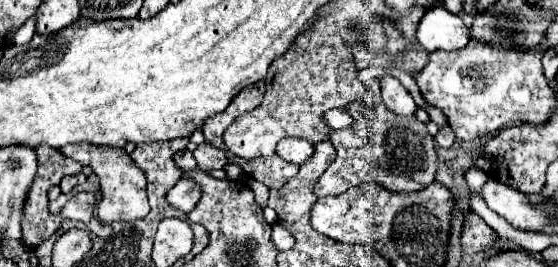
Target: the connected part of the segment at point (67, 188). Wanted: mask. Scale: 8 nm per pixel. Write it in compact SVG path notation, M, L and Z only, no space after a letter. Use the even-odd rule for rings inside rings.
M76 174L76 176L66 176L62 182L60 182L60 188L62 192L72 192L76 186L80 186L84 182L84 174Z

